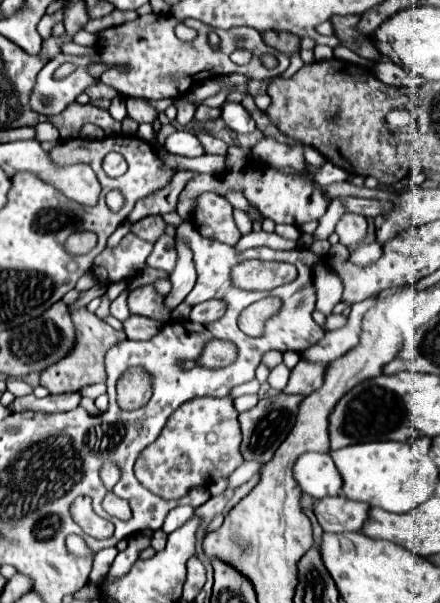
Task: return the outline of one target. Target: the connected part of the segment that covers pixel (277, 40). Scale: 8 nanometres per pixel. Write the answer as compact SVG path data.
M267 30L261 34L265 44L277 48L279 52L291 54L295 50L299 50L299 38L295 34L287 34L287 32L277 32L277 30Z

